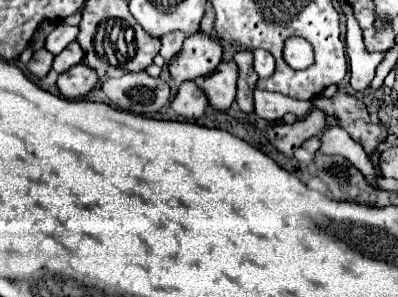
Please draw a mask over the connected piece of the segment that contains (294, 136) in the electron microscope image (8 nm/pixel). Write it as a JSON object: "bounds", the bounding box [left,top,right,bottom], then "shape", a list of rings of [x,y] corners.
{"bounds":[264,109,326,157],"shape":[[[312,109],[306,119],[298,119],[292,125],[276,125],[264,131],[266,139],[286,157],[292,157],[294,149],[298,149],[306,139],[318,135],[326,125],[326,115],[322,111]]]}

